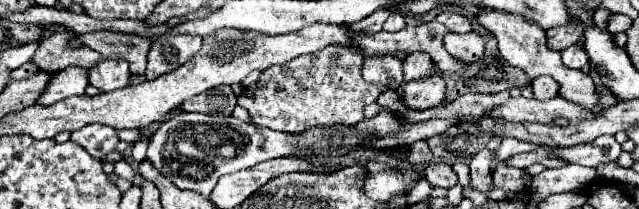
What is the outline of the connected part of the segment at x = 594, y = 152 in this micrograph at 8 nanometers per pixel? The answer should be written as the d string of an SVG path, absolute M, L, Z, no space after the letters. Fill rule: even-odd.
M599 136L595 138L595 142L553 150L553 154L567 164L581 164L581 166L591 166L591 168L617 160L621 152L623 150L613 136Z

